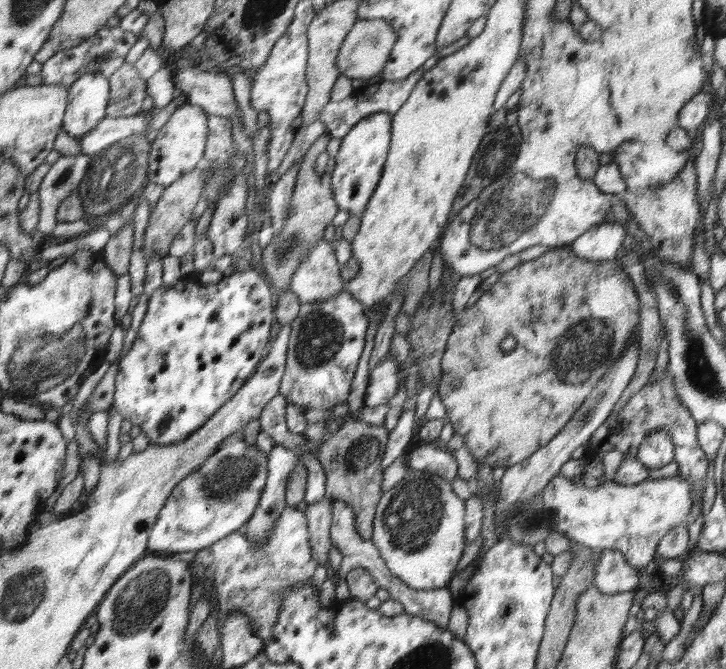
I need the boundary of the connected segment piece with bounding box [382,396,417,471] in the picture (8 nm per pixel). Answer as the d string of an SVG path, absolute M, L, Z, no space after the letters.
M416 397L405 401L403 413L398 419L397 426L389 432L386 444L386 454L382 458L382 471L390 467L390 464L404 453L404 450L412 440Z

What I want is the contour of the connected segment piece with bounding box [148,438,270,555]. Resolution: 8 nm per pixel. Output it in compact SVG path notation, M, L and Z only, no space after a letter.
M234 438L228 448L222 448L204 463L202 469L185 478L172 497L168 498L159 521L152 529L148 554L173 555L192 550L204 550L241 530L259 508L270 474L269 462L268 455L257 449L256 444L236 442Z

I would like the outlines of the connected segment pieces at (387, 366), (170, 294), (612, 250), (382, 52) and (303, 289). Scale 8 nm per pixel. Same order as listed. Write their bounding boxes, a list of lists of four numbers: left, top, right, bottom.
[[365,352,398,408],[114,268,274,445],[569,223,627,263],[336,18,398,81],[289,238,344,304]]

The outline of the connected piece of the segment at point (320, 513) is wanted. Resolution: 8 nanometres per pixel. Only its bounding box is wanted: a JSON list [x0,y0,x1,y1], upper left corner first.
[305,497,332,569]

